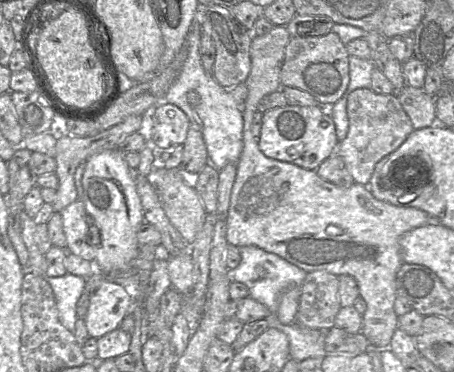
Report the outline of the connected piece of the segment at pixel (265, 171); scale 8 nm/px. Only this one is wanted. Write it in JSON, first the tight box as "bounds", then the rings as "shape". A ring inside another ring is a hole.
{"bounds":[227,26,433,349],"shape":[[[274,26],[269,33],[255,36],[251,43],[251,69],[245,82],[248,96],[243,112],[243,149],[237,163],[236,178],[230,197],[227,216],[227,242],[238,248],[256,246],[278,255],[307,273],[326,271],[335,276],[352,276],[357,281],[359,296],[366,302],[366,311],[362,315],[361,333],[367,338],[371,349],[389,349],[392,336],[399,327],[399,316],[395,313],[394,302],[396,299],[396,275],[403,264],[400,238],[405,233],[433,221],[426,212],[417,208],[398,207],[377,200],[367,186],[354,183],[350,187],[338,187],[319,177],[315,170],[304,169],[293,163],[268,158],[261,152],[258,140],[251,133],[251,124],[254,114],[259,112],[258,105],[261,99],[282,87],[280,72],[286,46],[290,39],[286,26]]]}

